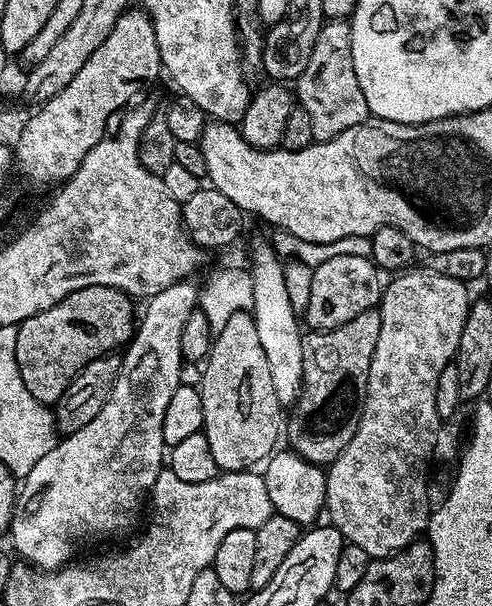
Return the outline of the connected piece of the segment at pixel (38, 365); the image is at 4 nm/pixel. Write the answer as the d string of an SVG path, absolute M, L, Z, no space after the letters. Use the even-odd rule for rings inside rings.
M90 285L62 297L62 301L50 305L50 309L34 313L34 317L26 317L26 321L19 323L16 327L16 360L18 373L22 373L22 385L30 389L30 397L40 403L55 405L62 393L66 393L74 377L83 367L90 365L90 361L119 352L131 343L138 322L138 311L132 308L132 303L133 296L127 295L125 291L106 285Z

